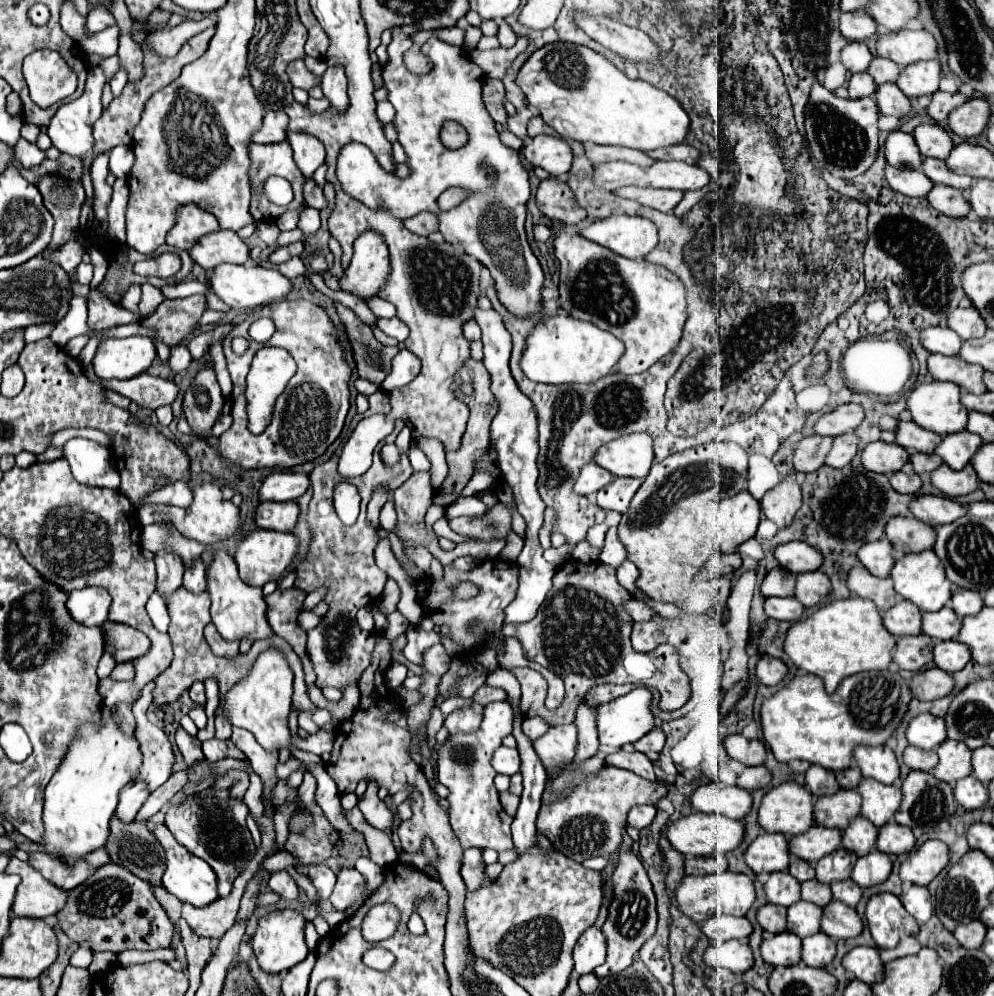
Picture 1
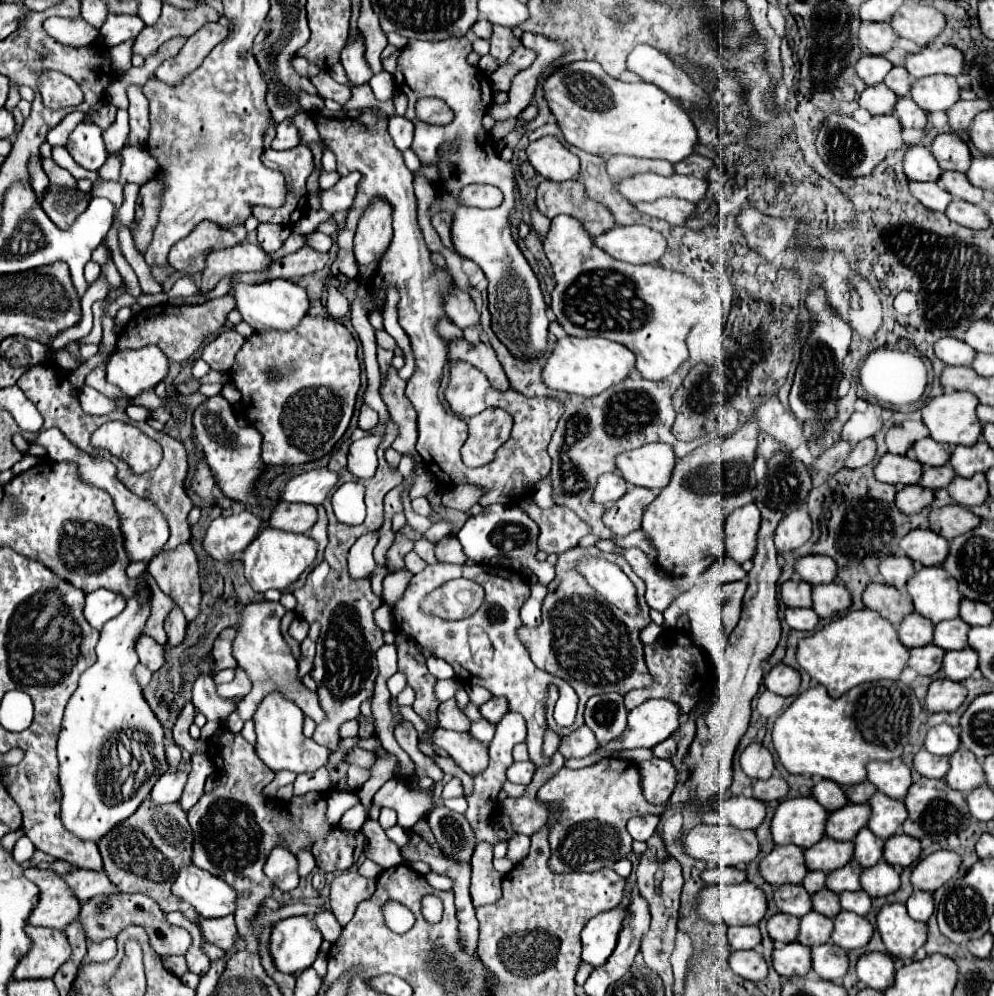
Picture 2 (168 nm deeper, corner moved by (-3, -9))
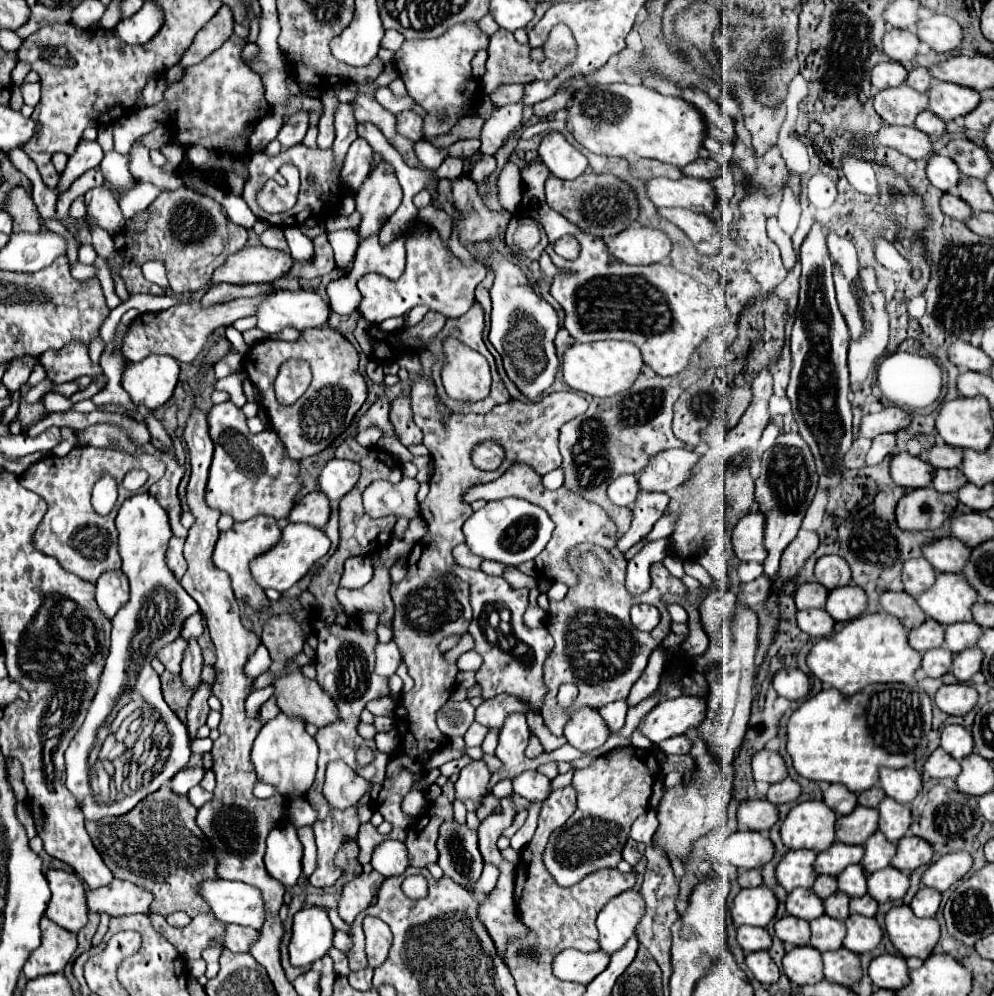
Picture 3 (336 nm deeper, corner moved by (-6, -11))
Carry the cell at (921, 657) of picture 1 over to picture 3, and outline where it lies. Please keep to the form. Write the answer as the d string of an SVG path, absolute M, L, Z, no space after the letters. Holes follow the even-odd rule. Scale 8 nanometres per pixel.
M944 647L930 649L922 653L922 669L926 671L928 677L942 677L950 671L952 667L952 653Z

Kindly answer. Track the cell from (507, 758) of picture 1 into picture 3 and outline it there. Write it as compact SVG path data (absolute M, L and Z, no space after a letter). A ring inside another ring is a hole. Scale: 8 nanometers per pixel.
M538 771L520 773L518 777L512 779L512 785L514 785L514 793L528 799L530 803L546 801L550 793L550 779Z

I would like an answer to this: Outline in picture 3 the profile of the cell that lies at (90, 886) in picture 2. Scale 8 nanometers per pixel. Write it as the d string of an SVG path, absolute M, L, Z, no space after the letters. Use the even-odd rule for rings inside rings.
M114 879L102 889L88 891L86 899L90 911L104 911L110 917L148 913L148 907L152 903L152 897L150 893L146 893L146 889L120 879Z

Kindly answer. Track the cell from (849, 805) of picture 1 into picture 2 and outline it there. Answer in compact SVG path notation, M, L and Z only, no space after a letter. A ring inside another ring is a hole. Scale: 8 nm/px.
M847 803L845 807L831 811L827 815L827 825L825 825L825 835L837 841L853 841L853 837L867 825L871 817L869 805L857 805L857 803Z

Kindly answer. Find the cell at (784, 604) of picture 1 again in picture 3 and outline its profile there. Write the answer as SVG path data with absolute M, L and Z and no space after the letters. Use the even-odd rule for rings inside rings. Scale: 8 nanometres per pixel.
M806 609L798 611L798 627L810 637L830 635L834 629L834 619L824 609Z

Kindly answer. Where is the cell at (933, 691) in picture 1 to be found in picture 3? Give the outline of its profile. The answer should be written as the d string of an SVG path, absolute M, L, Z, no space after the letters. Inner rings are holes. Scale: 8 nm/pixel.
M966 683L942 685L934 701L948 715L966 715L978 703L978 691Z

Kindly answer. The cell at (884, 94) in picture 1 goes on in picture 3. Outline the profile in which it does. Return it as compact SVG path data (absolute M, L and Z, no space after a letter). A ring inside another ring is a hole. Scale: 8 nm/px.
M922 111L916 117L916 127L920 131L928 133L932 139L938 139L938 137L942 137L946 133L946 123L940 117L936 117L934 113L930 113L930 111Z

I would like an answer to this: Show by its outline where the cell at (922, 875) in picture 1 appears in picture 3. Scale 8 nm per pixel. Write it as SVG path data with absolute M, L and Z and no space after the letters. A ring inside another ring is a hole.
M968 851L948 853L936 863L932 863L922 875L922 883L936 891L946 891L950 885L960 881L972 867L972 855Z

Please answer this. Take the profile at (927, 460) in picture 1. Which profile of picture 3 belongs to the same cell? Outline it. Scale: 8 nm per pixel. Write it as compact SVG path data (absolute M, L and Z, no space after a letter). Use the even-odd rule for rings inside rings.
M936 469L934 475L934 489L940 493L956 493L962 485L966 485L968 479L960 469Z

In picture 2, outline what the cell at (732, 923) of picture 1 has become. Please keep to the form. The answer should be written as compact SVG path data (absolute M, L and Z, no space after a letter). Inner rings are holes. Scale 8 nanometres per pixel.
M729 927L731 949L755 949L761 943L759 927Z

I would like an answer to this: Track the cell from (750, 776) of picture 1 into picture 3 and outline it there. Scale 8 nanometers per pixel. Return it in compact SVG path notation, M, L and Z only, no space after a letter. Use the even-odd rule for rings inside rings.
M788 777L788 779L784 779L782 783L774 783L774 785L770 787L766 799L768 799L770 803L774 803L774 805L782 805L782 803L790 803L790 801L798 799L800 791L802 791L802 787Z

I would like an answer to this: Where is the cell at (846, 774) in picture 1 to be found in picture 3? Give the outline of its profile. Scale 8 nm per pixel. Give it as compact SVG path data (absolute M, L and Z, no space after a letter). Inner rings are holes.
M872 787L864 793L858 793L858 803L864 807L878 807L878 803L886 797L886 793L880 787Z

